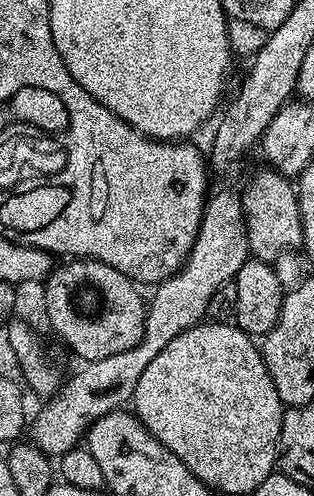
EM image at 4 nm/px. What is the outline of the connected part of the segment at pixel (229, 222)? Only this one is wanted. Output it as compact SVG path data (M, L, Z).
M224 189L221 193L213 192L210 200L204 207L204 218L200 224L200 234L196 237L194 247L190 255L184 260L184 266L165 281L159 282L155 286L152 301L147 302L144 315L144 338L130 351L118 351L118 355L106 355L106 359L97 361L83 362L80 370L72 378L65 380L62 385L62 391L47 398L43 402L44 406L40 409L40 414L36 418L31 418L30 433L32 429L31 444L37 449L41 449L45 455L53 459L59 459L64 453L77 448L85 440L88 427L98 419L105 417L107 413L115 413L123 410L131 402L134 391L138 387L138 379L142 379L142 371L146 371L146 366L174 335L178 335L184 329L189 329L195 325L201 324L205 320L210 299L218 287L222 287L226 282L233 280L237 271L242 267L242 263L250 260L248 252L248 228L244 222L244 202L239 192L231 193Z

